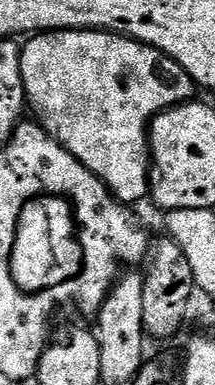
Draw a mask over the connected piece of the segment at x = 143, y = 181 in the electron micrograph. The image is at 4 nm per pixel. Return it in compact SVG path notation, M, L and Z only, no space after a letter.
M51 30L34 34L24 43L21 51L21 71L23 72L23 84L25 85L25 96L28 109L32 117L44 128L51 137L79 164L83 164L92 172L98 180L104 184L120 202L134 204L150 197L151 194L151 151L149 149L149 127L157 115L164 110L172 110L173 107L182 105L194 97L195 83L185 69L173 58L168 58L162 50L156 50L153 46L145 46L134 38L125 38L121 34L110 34L108 30Z

